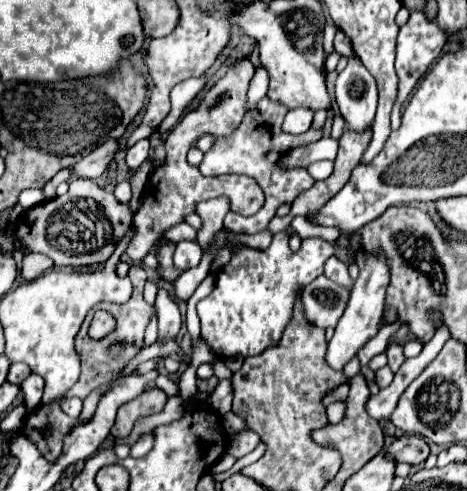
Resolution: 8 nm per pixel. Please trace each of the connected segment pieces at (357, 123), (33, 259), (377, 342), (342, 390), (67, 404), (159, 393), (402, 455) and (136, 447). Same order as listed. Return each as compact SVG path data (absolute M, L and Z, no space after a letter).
M352 55L348 59L348 67L338 73L336 103L350 131L362 133L372 127L378 105L378 89L376 81L356 55Z
M39 253L26 255L26 257L24 257L24 265L22 265L22 277L24 277L26 281L36 279L36 277L40 277L44 271L53 265L52 259L45 255Z
M400 321L396 323L382 326L378 331L377 335L367 342L356 354L360 364L362 366L368 365L368 362L375 356L385 351L388 339L392 336L398 329L402 327Z
M349 382L340 385L337 387L332 394L325 396L322 399L322 403L326 406L329 404L335 402L335 401L340 401L340 400L345 400L348 396L348 391L350 388Z
M62 399L60 407L68 417L78 417L82 413L82 401L80 399Z
M158 387L142 391L136 399L132 399L132 401L124 403L124 407L120 407L120 411L116 415L116 423L112 427L112 435L114 437L128 437L134 427L134 421L138 417L160 413L164 409L166 401L168 401L166 393Z
M408 435L396 437L394 443L386 451L386 457L394 459L396 463L408 463L408 465L424 463L428 455L430 455L428 443L424 439L408 437Z
M154 433L142 435L142 437L132 445L130 457L142 457L142 455L146 455L146 453L152 449L152 445L154 445Z

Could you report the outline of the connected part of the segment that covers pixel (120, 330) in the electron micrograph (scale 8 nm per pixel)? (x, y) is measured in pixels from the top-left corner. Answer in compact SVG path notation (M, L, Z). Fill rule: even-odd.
M134 263L134 265L130 267L130 271L128 271L128 277L130 277L130 281L132 281L132 285L134 285L134 293L132 293L132 297L128 299L128 303L122 303L122 305L100 303L91 309L85 317L84 323L82 323L78 335L76 335L76 351L78 351L80 361L82 361L82 375L80 375L78 383L66 393L66 398L78 397L84 400L86 395L92 393L98 385L108 383L108 381L138 353L138 349L142 347L142 343L144 343L144 329L146 329L150 317L154 315L154 307L148 305L148 303L144 301L144 297L142 297L144 283L146 283L146 273L144 273L144 269L142 269L138 263ZM97 309L104 309L112 313L112 315L116 315L116 321L118 321L116 331L114 331L112 335L108 335L106 339L102 339L102 341L94 341L94 339L88 337L88 323L90 323L90 319L92 319L92 315L94 315Z

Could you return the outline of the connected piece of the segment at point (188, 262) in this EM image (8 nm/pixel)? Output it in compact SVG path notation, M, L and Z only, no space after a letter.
M180 241L176 245L176 253L174 253L174 263L180 269L190 269L196 267L202 258L203 251L198 243L192 241Z

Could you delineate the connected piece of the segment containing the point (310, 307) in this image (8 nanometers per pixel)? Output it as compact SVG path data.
M320 275L302 291L302 303L308 321L322 329L336 327L344 313L344 307L348 305L348 297L350 291L346 287L328 281L324 275Z

